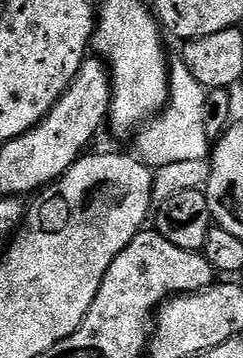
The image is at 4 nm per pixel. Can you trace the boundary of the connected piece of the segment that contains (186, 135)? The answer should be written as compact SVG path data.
M180 57L169 60L170 95L161 114L151 118L137 133L136 145L139 158L151 168L172 163L206 159L210 153L210 142L204 132L204 102L207 90L196 82L191 71Z

